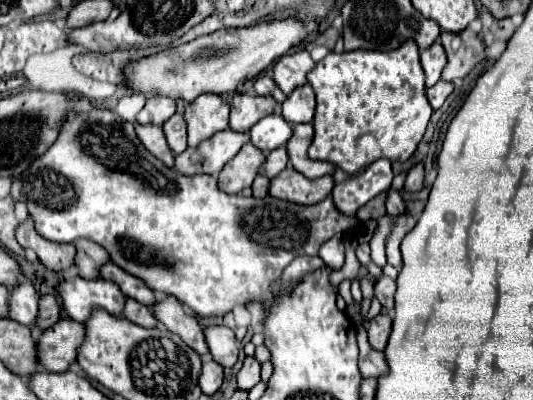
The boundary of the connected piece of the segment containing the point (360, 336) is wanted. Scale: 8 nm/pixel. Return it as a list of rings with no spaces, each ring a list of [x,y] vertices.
[[[359,328],[357,330],[357,342],[359,342],[359,370],[363,378],[379,378],[389,372],[387,360],[383,352],[377,352],[369,346],[367,342],[367,330]]]

